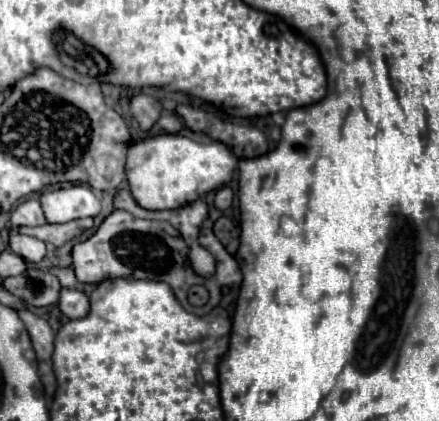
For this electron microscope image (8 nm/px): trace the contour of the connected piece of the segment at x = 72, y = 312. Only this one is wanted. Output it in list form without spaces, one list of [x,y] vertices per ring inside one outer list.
[[[62,288],[60,300],[58,300],[58,310],[66,318],[84,318],[84,314],[88,314],[88,296],[80,290]]]

